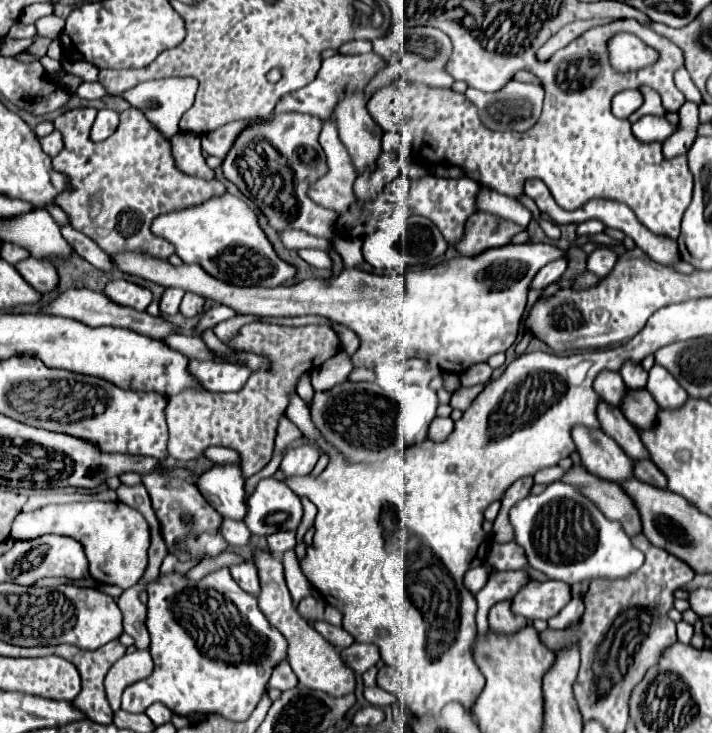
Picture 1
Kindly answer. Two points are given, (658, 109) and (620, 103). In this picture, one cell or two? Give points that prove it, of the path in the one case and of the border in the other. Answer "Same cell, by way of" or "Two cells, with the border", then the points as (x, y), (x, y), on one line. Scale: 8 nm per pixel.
Two cells, with the border (628, 119), (643, 104), (643, 96), (639, 89)

